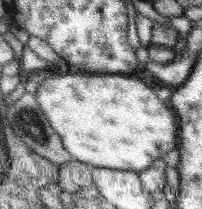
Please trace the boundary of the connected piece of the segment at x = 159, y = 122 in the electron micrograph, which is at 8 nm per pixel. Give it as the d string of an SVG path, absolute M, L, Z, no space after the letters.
M60 73L48 77L48 74L45 74L36 93L38 105L49 118L49 124L61 137L72 159L82 163L102 168L132 170L137 173L146 169L154 160L161 159L173 149L178 149L178 145L181 144L181 120L177 110L170 105L170 100L162 101L162 97L158 97L158 89L154 89L154 85L147 85L146 81L138 78L86 73Z

